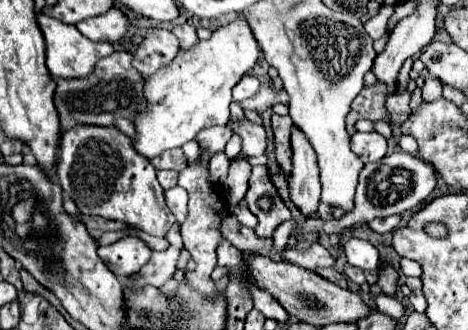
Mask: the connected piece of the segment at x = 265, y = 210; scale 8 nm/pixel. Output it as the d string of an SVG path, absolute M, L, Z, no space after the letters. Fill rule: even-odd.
M268 166L252 168L246 202L248 202L250 212L258 216L256 234L264 236L264 238L270 238L274 228L292 216L288 206L280 198L276 186L270 180Z

